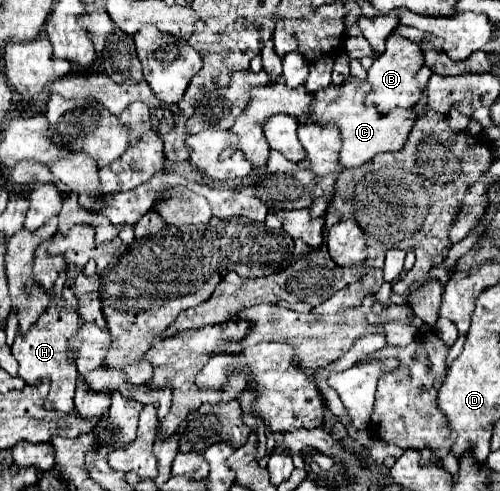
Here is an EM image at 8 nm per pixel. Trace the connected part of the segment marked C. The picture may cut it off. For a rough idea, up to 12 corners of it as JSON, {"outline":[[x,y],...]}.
{"outline":[[368,81],[314,93],[306,121],[334,123],[340,165],[402,149],[416,111],[364,107]]}

